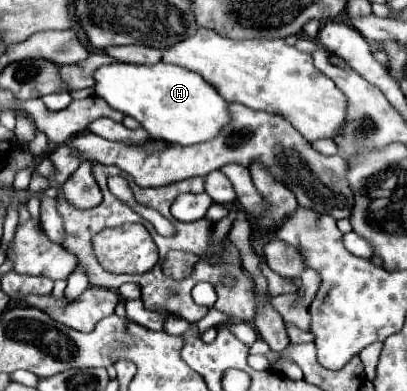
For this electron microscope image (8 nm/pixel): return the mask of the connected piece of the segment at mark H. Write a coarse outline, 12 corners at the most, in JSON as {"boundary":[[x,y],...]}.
{"boundary":[[163,61],[109,63],[95,95],[167,143],[213,139],[227,101]]}

